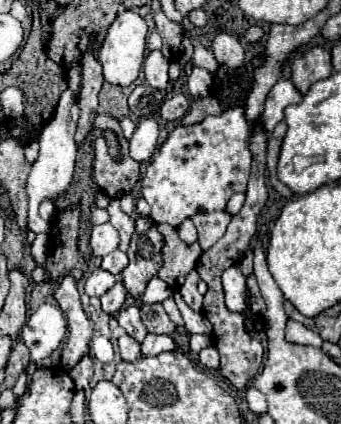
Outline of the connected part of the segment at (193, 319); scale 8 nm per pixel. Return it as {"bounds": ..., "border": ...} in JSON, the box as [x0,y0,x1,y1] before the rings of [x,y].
{"bounds":[173,291,211,335],"border":[[[175,291],[173,299],[177,301],[181,315],[185,317],[185,323],[187,323],[187,331],[189,331],[189,333],[205,333],[205,335],[211,335],[211,325],[209,325],[209,321],[207,321],[201,313],[195,313],[193,309],[189,309],[187,303],[181,299],[179,291]]]}

